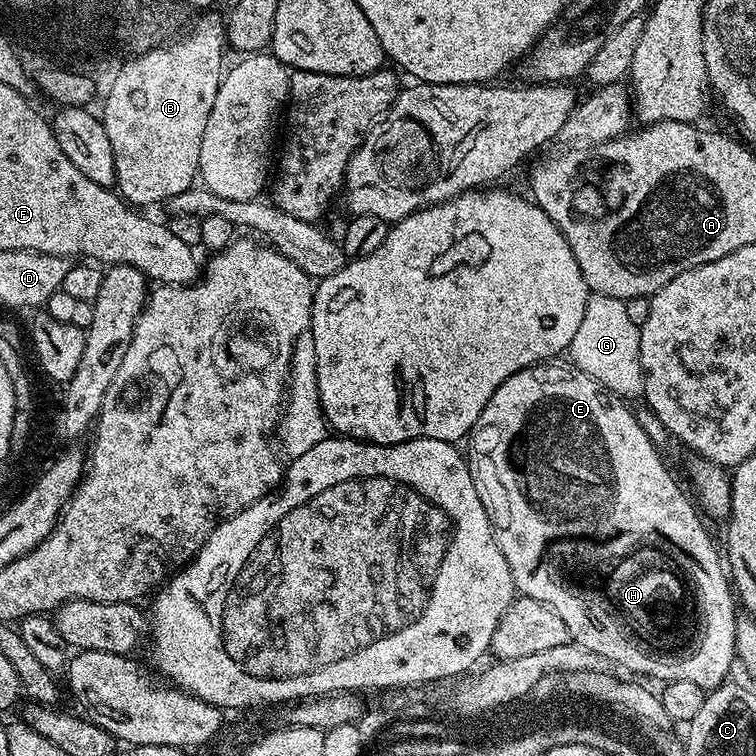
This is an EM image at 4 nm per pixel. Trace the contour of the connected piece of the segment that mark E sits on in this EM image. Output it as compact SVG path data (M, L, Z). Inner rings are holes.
M560 362L531 364L529 368L518 370L518 374L506 378L506 382L502 382L502 386L494 390L494 398L486 402L486 410L482 410L467 441L469 444L468 448L466 447L466 459L470 478L474 478L474 490L478 490L478 498L482 498L482 510L486 510L488 521L492 523L494 538L510 566L510 574L516 584L517 593L520 596L534 598L543 604L549 604L558 614L558 618L566 622L571 643L577 644L581 649L585 648L601 661L609 660L610 663L617 664L628 672L637 672L640 676L653 676L654 679L660 680L659 682L670 680L694 682L706 690L720 687L729 679L733 665L737 663L736 621L738 619L738 602L734 597L734 589L721 551L719 554L711 536L704 529L697 505L693 501L693 505L688 501L688 496L680 489L679 482L672 477L671 470L664 465L664 460L660 457L661 449L652 444L646 430L642 430L635 411L631 407L628 409L624 405L627 403L621 397L604 387L590 374L583 372L581 368L568 362L556 363ZM636 544L660 544L660 548L668 548L672 556L680 556L680 564L688 568L688 580L692 580L692 612L700 616L700 624L696 624L696 632L688 632L688 636L680 636L680 640L676 640L676 644L672 644L668 652L656 652L652 644L644 644L644 640L636 640L636 636L632 636L632 632L628 632L628 628L624 628L624 624L620 624L620 620L612 616L612 608L608 608L608 604L604 604L600 596L588 596L588 592L580 592L580 588L572 588L572 584L564 584L564 568L572 568L572 560L608 560L608 556L620 556L620 552L628 552L628 548L636 548Z

